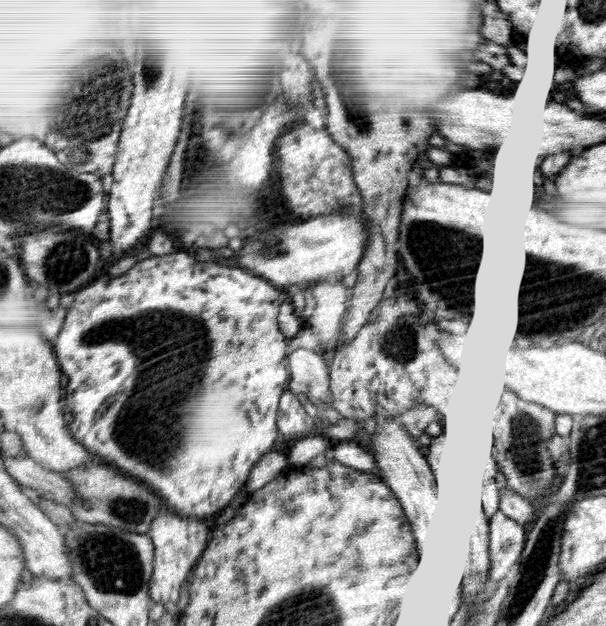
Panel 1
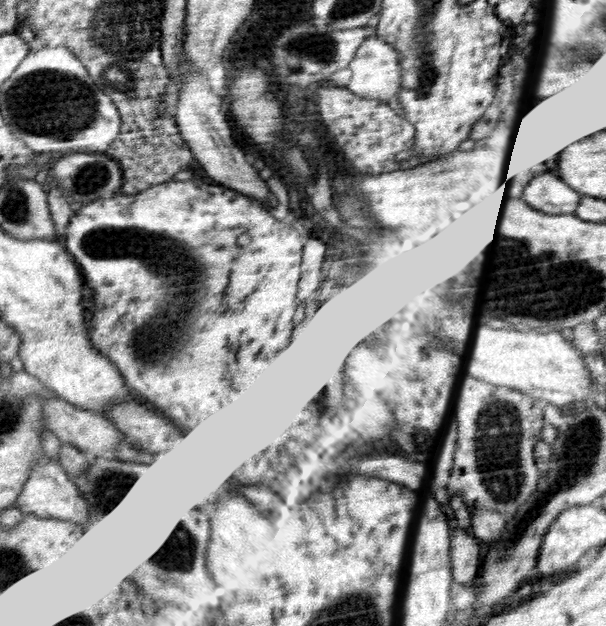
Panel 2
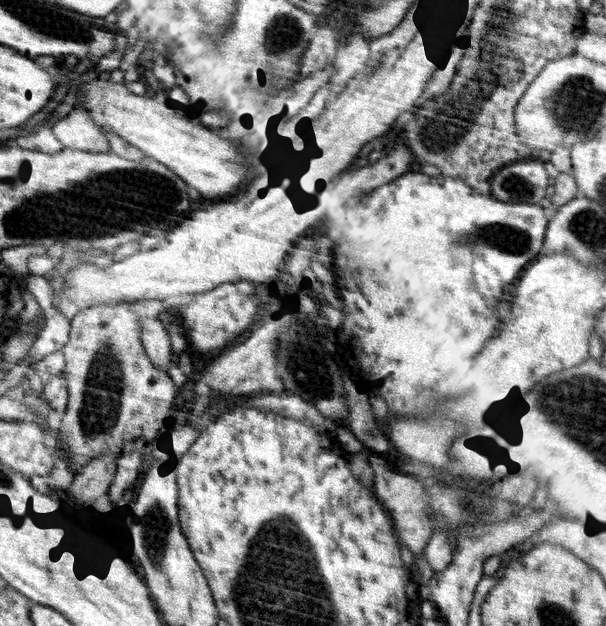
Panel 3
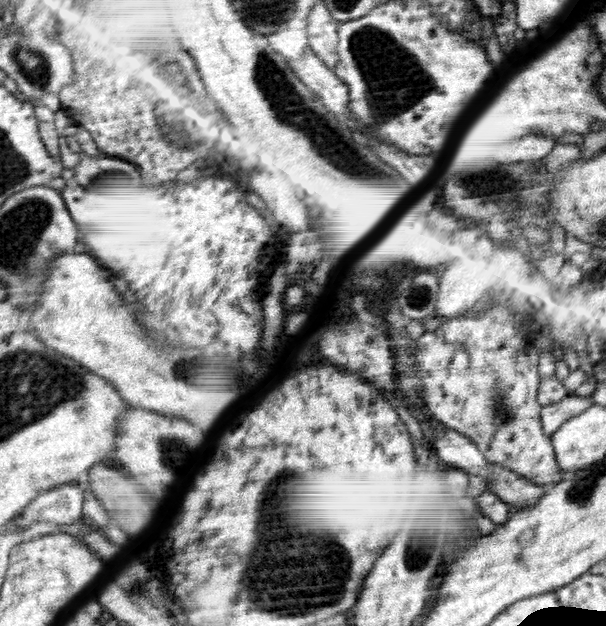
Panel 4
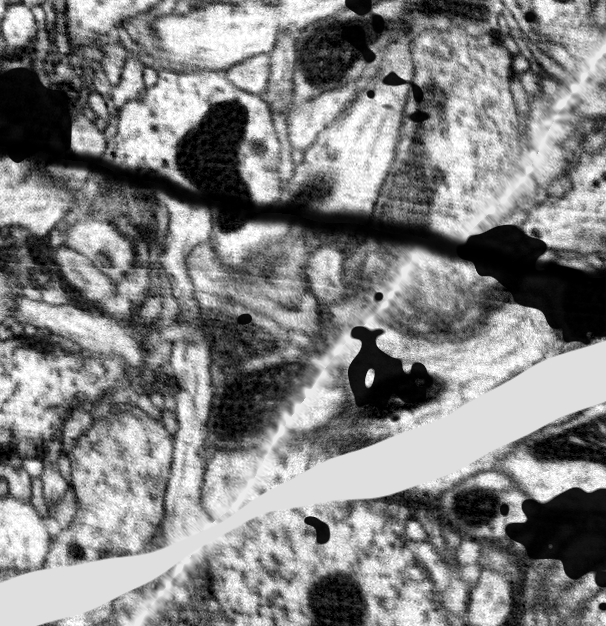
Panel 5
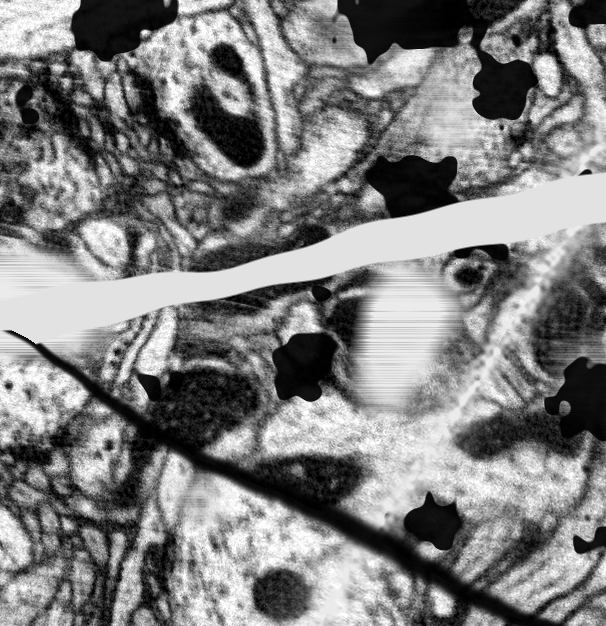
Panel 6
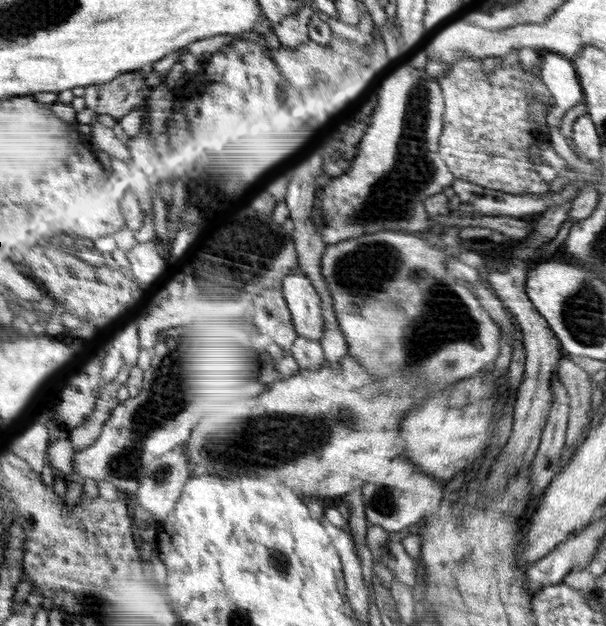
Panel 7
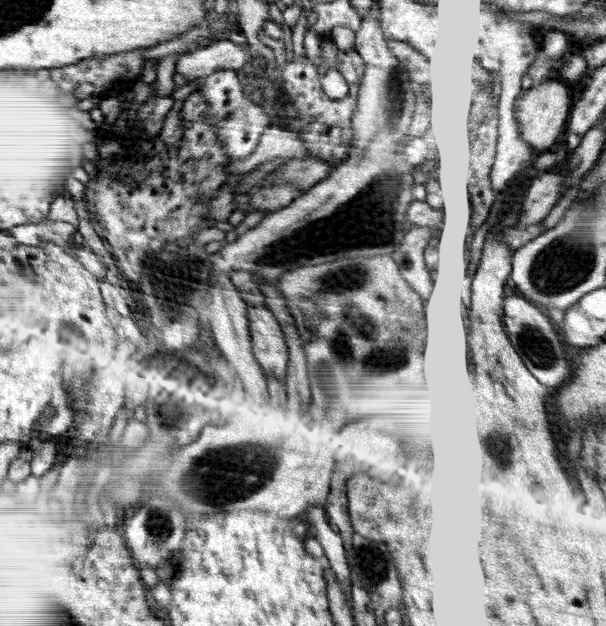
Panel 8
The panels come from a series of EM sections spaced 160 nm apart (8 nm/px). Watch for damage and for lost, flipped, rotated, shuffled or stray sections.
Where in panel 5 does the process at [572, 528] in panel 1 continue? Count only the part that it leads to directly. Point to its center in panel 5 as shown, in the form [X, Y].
[10, 535]

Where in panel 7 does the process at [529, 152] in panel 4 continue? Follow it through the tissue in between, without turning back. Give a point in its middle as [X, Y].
[150, 268]

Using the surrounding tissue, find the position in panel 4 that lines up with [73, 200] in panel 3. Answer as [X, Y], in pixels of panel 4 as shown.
[552, 197]

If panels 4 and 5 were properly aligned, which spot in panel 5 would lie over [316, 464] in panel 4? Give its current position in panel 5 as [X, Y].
[307, 557]

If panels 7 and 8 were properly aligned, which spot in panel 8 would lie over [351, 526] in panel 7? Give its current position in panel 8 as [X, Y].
[344, 537]

